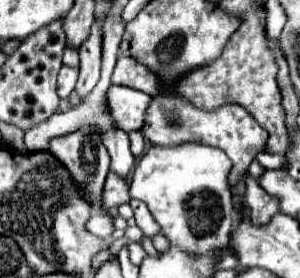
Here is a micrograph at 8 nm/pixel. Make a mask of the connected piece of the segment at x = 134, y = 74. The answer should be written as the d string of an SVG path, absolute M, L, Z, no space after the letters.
M121 56L117 60L117 66L115 66L113 76L111 76L111 82L119 84L119 86L133 88L133 90L141 90L141 92L151 94L151 96L155 96L159 92L157 76L153 76L153 72L149 72L145 66L137 64L129 56Z

